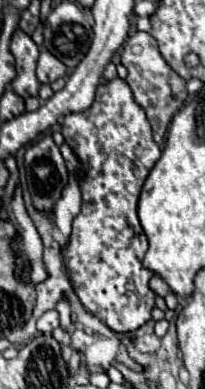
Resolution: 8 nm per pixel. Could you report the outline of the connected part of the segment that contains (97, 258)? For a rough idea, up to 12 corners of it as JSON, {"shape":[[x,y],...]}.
{"shape":[[123,80],[61,134],[87,168],[63,262],[113,332],[155,308],[137,200],[161,150]]}

